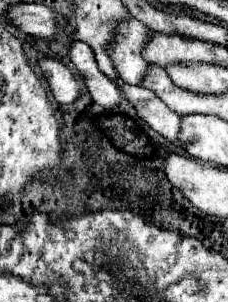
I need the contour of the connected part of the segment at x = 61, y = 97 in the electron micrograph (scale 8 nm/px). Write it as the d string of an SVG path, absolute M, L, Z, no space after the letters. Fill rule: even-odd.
M41 57L39 67L41 67L57 103L73 103L79 97L79 87L75 83L75 77L63 63L59 63L57 59Z

